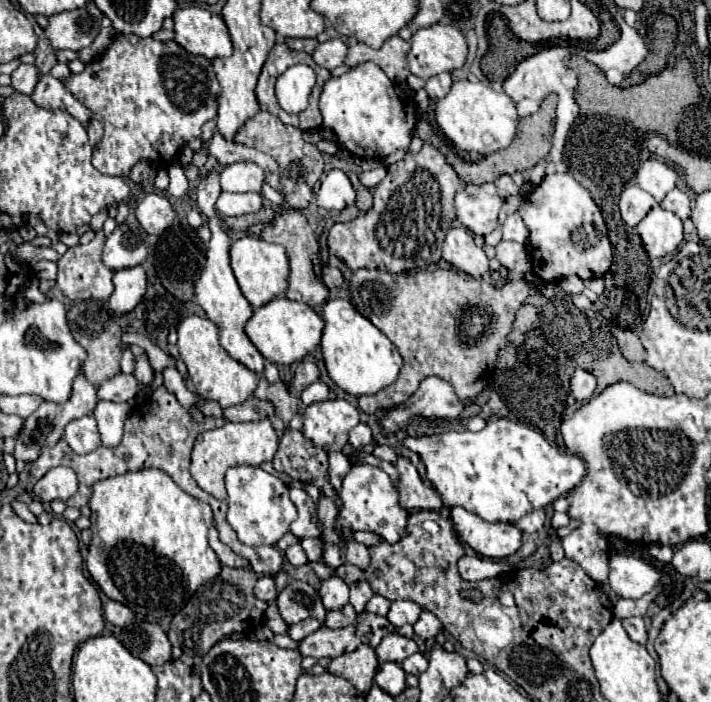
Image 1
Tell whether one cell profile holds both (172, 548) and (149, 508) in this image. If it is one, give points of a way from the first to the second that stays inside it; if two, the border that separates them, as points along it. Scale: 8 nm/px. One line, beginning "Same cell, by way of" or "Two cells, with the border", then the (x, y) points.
Same cell, by way of (162, 530)

